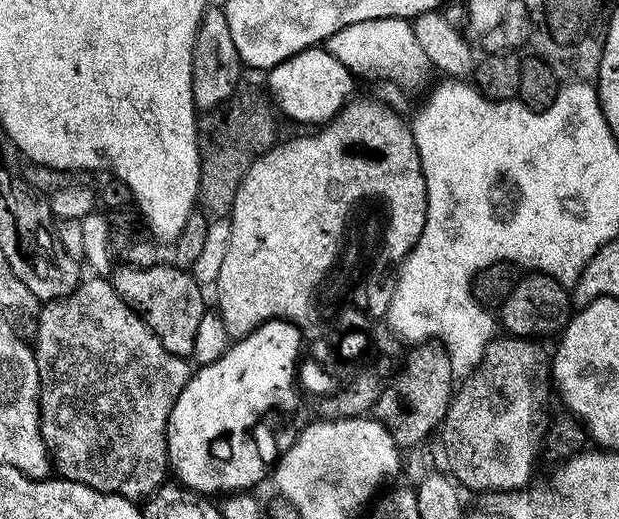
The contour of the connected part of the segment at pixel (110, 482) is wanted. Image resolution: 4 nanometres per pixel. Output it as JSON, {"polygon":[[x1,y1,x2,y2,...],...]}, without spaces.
{"polygon":[[94,275,89,279,83,280,78,288,73,289,66,297,45,302,38,316,38,332,32,348,38,364,38,418,42,442,46,444,53,468,59,478,84,483,101,493,115,493,138,503,151,497,167,480,170,456,166,446,166,428,180,391,184,391,184,387,190,382,192,365,189,365,191,362,187,358,172,355,162,346,154,332,126,306,120,295,116,295,113,284,105,276]]}

